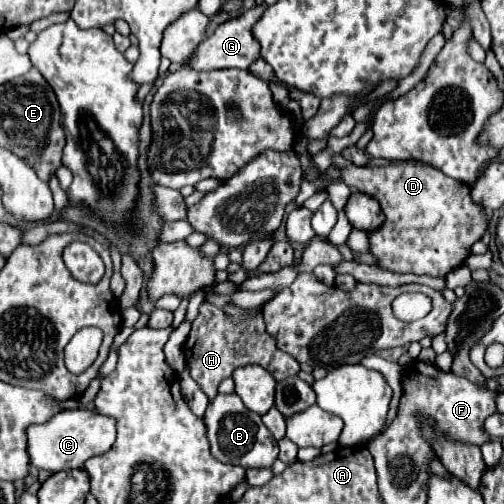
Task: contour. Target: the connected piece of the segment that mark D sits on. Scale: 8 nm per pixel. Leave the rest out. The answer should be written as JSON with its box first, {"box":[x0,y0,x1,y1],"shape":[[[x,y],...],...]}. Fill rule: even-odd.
{"box":[333,155,487,277],"shape":[[[335,155],[333,165],[341,167],[343,181],[353,191],[363,191],[377,199],[387,217],[383,227],[369,235],[371,253],[379,259],[379,267],[383,269],[445,277],[465,263],[471,245],[485,233],[487,215],[471,201],[471,189],[433,167],[401,163],[369,169],[357,167],[341,155]]]}

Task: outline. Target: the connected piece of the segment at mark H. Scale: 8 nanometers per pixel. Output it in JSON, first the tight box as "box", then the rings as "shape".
{"box":[185,301,299,399],"shape":[[[209,301],[201,303],[199,315],[191,323],[191,331],[185,341],[185,357],[187,357],[189,375],[199,383],[199,387],[209,399],[217,395],[217,387],[223,379],[231,377],[231,373],[237,367],[243,367],[249,363],[263,365],[277,381],[283,381],[285,377],[299,373],[299,363],[291,355],[279,351],[279,347],[275,345],[275,339],[267,335],[261,315],[257,315],[253,321],[233,325],[233,321]]]}

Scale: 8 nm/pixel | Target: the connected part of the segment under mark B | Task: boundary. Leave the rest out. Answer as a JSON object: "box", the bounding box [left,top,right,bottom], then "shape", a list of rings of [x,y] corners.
{"box":[205,395,279,469],"shape":[[[217,395],[213,401],[209,401],[209,407],[205,411],[205,427],[207,437],[211,443],[211,453],[215,459],[231,465],[241,465],[245,469],[249,467],[271,467],[277,459],[279,447],[275,447],[275,439],[271,437],[269,429],[263,425],[261,415],[251,413],[243,401],[239,401],[239,395]]]}

